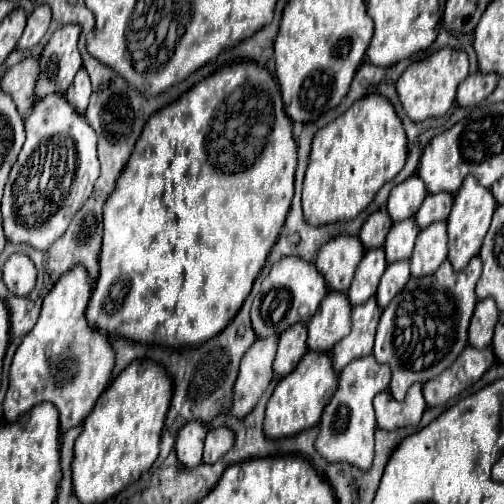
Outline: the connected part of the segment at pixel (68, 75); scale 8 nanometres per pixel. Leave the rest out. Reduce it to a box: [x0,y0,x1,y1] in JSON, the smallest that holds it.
[35,24,83,100]

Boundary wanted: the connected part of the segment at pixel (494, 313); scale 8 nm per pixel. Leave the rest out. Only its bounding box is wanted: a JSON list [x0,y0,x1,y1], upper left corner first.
[469,300,499,348]

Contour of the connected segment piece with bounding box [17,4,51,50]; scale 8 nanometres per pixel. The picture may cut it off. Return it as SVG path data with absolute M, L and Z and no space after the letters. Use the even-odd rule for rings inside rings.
M47 4L37 6L27 18L27 26L23 30L23 36L17 42L17 48L19 50L31 50L33 46L37 46L41 42L41 38L45 36L49 22L51 22L51 8Z

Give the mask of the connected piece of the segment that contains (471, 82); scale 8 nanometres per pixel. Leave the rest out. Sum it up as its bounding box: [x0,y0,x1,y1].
[457,74,497,108]

